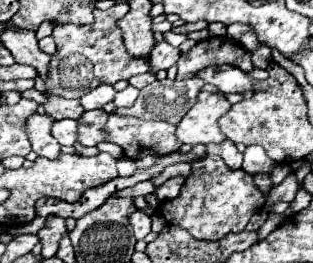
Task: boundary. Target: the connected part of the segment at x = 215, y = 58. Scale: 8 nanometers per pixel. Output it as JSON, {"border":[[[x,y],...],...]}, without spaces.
{"border":[[[211,37],[195,43],[187,53],[181,53],[177,61],[177,79],[193,77],[197,71],[209,65],[233,65],[245,73],[253,71],[251,53],[227,37]]]}

